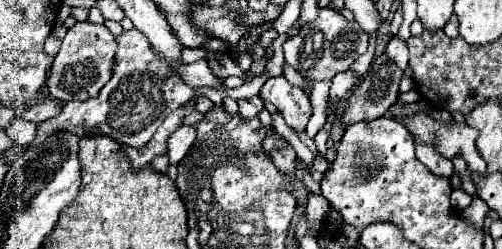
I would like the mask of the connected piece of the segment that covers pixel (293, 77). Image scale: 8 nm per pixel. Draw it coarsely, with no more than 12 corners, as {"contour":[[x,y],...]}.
{"contour":[[285,65],[283,77],[291,85],[305,91],[305,79],[293,69]]}

